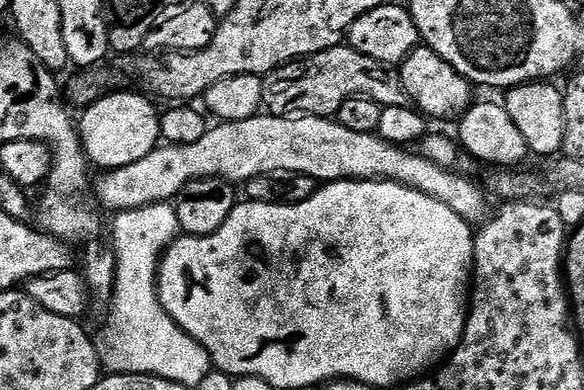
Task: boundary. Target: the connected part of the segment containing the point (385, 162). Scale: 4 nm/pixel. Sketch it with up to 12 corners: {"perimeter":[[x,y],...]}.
{"perimeter":[[262,113],[96,176],[106,212],[282,171],[414,187],[470,225],[471,180],[332,118]]}

